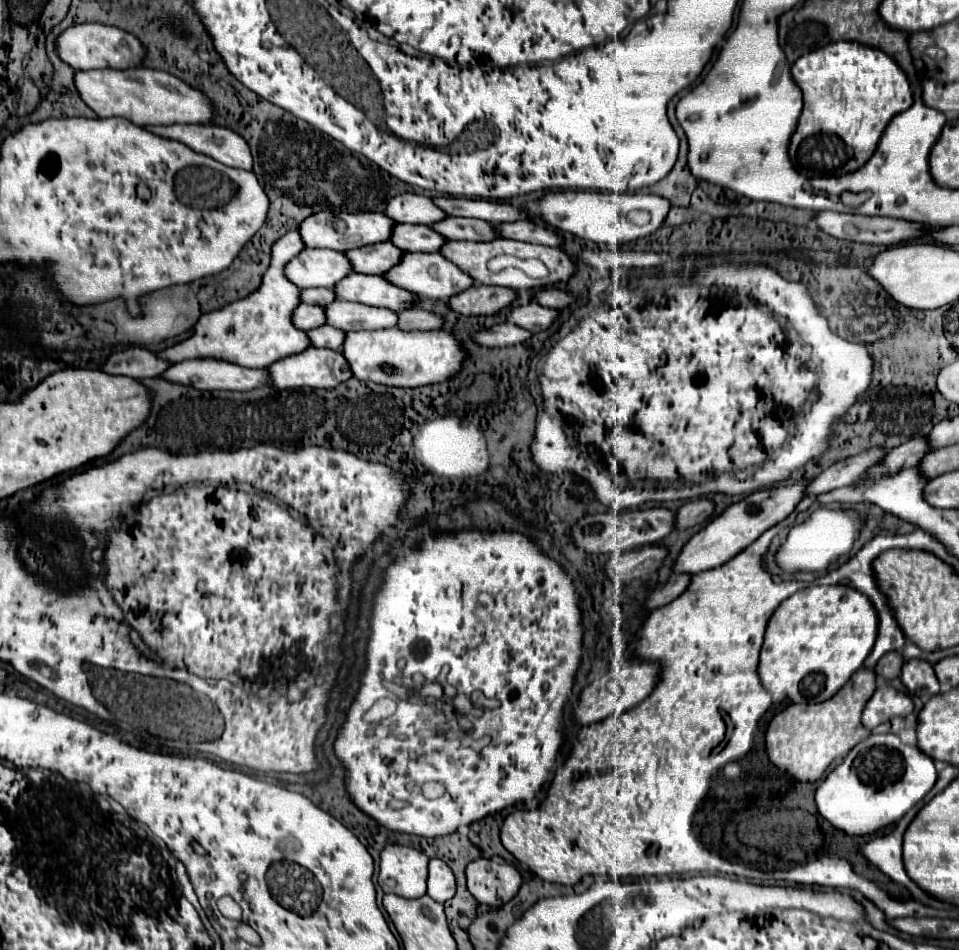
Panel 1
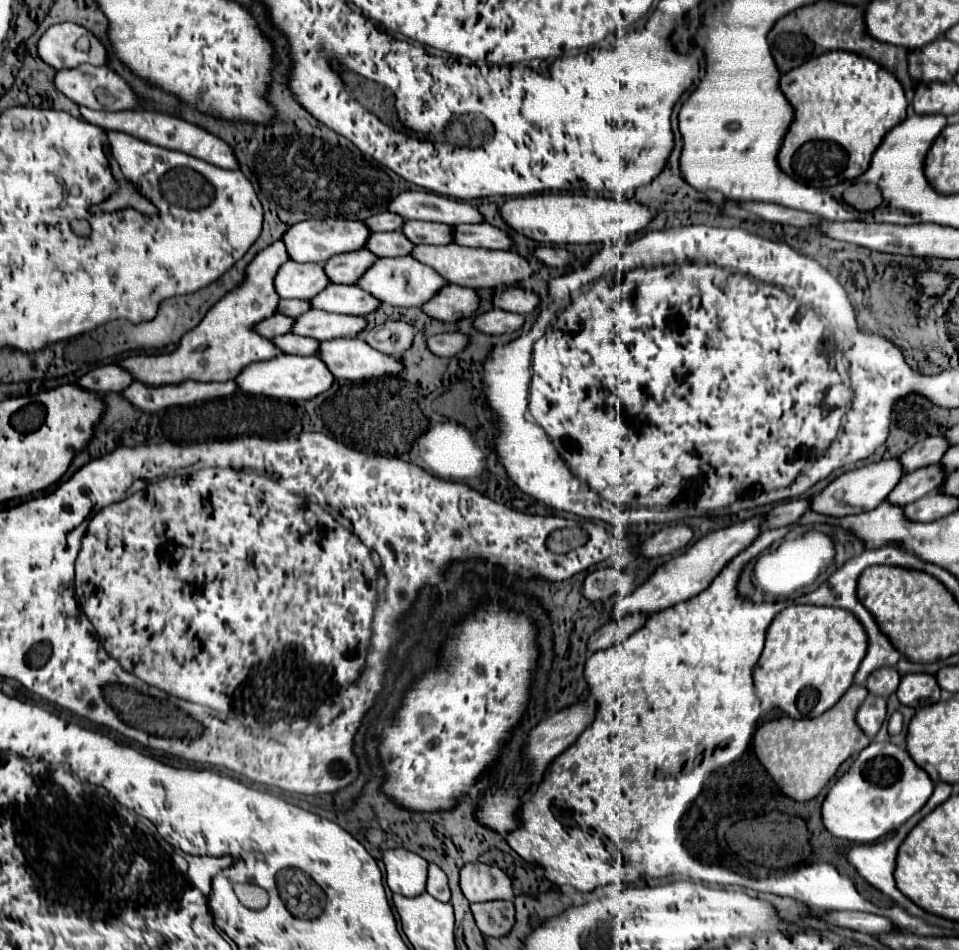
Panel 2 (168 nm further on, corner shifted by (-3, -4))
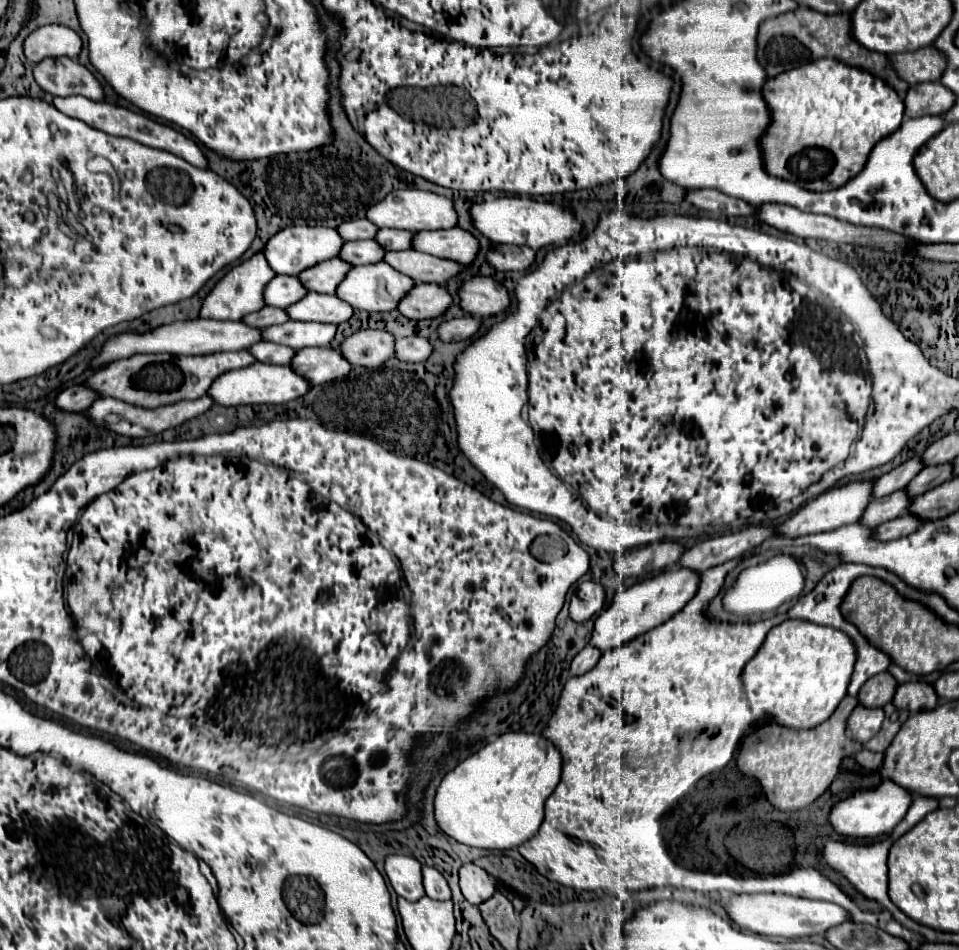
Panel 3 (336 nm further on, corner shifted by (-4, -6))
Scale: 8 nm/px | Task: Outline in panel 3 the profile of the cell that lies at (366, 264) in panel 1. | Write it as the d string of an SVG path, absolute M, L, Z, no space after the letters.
M338 257L322 261L320 265L314 265L300 273L300 283L306 287L306 291L314 293L334 293L336 285L344 279L344 273L348 273L350 265L344 265Z

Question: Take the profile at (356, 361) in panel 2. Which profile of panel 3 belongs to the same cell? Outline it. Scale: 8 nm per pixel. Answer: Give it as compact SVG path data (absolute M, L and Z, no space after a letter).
M306 347L298 349L290 361L290 367L310 385L322 385L340 377L346 377L352 369L348 361L342 361L340 353L332 347Z

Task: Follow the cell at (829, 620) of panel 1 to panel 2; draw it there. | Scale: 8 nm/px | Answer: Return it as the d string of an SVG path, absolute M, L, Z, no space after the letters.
M793 603L767 629L765 649L753 671L757 697L783 709L793 719L817 717L851 687L865 653L867 633L851 611Z

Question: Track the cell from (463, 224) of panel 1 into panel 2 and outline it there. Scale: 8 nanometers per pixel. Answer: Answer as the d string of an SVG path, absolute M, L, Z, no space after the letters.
M407 221L403 233L413 243L431 243L431 245L447 245L455 241L455 227L447 223L423 223L423 221Z

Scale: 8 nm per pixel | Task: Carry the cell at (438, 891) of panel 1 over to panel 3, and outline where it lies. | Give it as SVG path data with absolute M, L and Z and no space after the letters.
M424 865L422 875L424 875L424 889L426 889L428 897L432 897L436 901L448 901L450 899L450 887L448 887L446 879L442 877L442 873L438 873L434 867Z

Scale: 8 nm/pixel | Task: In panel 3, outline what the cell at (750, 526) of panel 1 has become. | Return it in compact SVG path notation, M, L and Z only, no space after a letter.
M666 569L658 575L644 579L630 589L618 593L612 601L612 605L598 615L594 623L594 631L590 637L590 645L600 651L610 651L616 647L622 647L624 643L632 641L634 637L646 633L648 629L654 629L668 621L674 613L678 613L696 593L698 589L698 577L700 573L688 573L688 569Z

